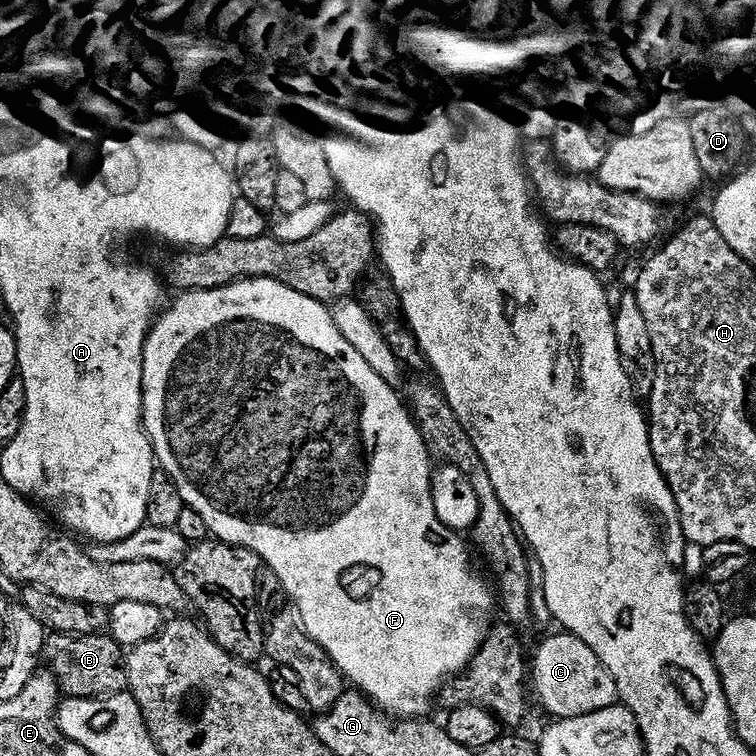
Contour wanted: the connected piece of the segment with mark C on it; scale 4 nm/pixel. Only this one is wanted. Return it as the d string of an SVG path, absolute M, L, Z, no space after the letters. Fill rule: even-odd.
M563 630L546 637L537 646L536 653L533 656L531 653L530 680L536 683L536 696L552 718L590 714L590 710L602 710L618 700L614 678L602 666L598 654L586 642Z

